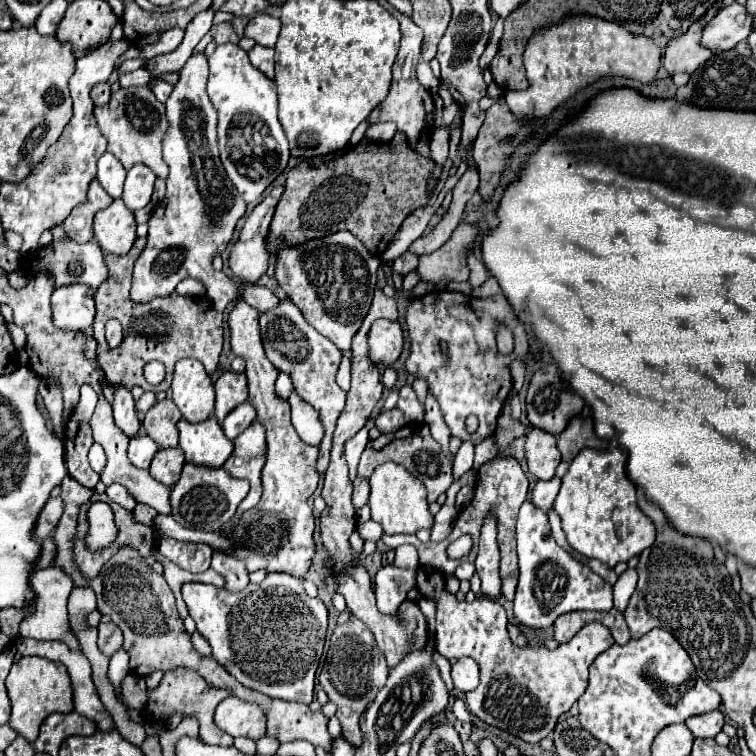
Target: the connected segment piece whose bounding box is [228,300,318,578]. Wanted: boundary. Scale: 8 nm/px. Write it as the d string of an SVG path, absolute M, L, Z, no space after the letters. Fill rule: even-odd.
M238 300L234 310L230 312L228 324L230 324L232 352L246 360L246 378L250 388L248 400L254 404L258 420L264 424L268 440L268 460L262 470L264 494L260 504L240 518L238 528L230 536L236 548L234 556L246 560L246 568L250 572L266 568L268 572L286 572L304 578L304 574L312 566L312 558L316 552L312 536L314 514L308 504L308 498L314 494L318 486L318 474L316 474L318 446L310 446L300 440L290 422L288 400L276 394L274 382L280 372L272 366L272 362L268 362L264 354L258 330L258 312L244 300Z

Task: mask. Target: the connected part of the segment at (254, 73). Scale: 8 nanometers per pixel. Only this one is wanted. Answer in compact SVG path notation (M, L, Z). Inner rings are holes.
M222 44L208 58L208 96L218 112L220 160L246 202L254 202L288 164L290 148L278 120L276 84L256 70L238 44Z

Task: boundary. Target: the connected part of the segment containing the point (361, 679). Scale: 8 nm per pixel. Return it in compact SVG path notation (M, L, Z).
M350 616L348 622L334 628L332 638L330 638L330 652L328 652L328 658L322 666L318 680L322 682L322 688L328 694L328 698L338 704L336 718L342 724L342 736L352 746L362 744L362 732L358 726L358 718L366 710L366 704L372 702L376 692L386 684L386 676L388 676L386 658L378 650L374 636L364 626L364 622L360 622L356 616Z

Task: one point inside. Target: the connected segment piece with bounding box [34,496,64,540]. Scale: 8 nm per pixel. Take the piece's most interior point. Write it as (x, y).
(50, 516)

